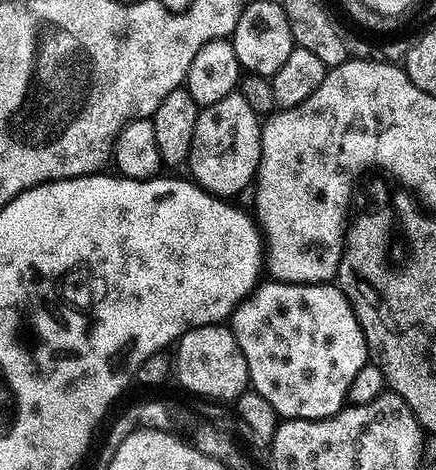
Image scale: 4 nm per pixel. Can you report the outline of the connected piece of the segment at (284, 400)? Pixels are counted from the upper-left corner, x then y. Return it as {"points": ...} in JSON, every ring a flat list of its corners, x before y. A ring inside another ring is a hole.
{"points":[[260,283,231,317,235,342,239,342,243,358,247,358,252,391,263,394,278,417,286,420,325,420,346,407,351,381,369,360,363,330,336,283,268,283]]}

